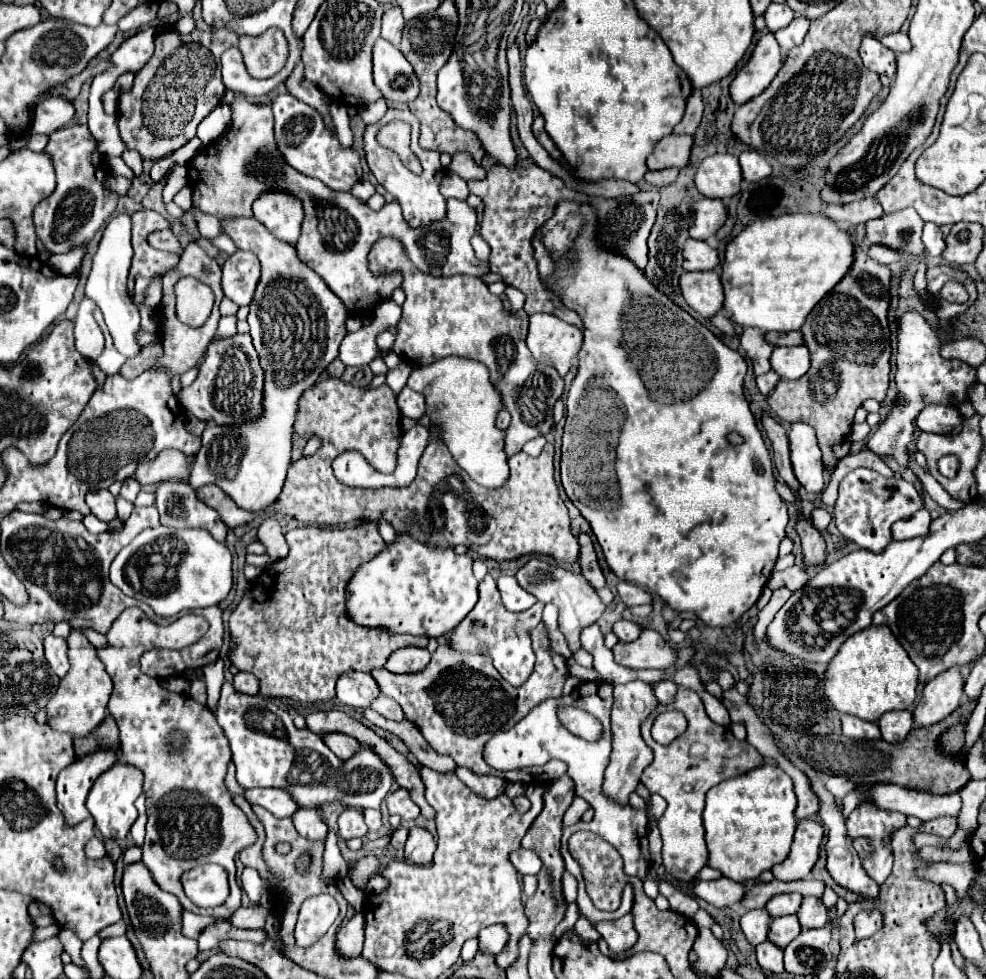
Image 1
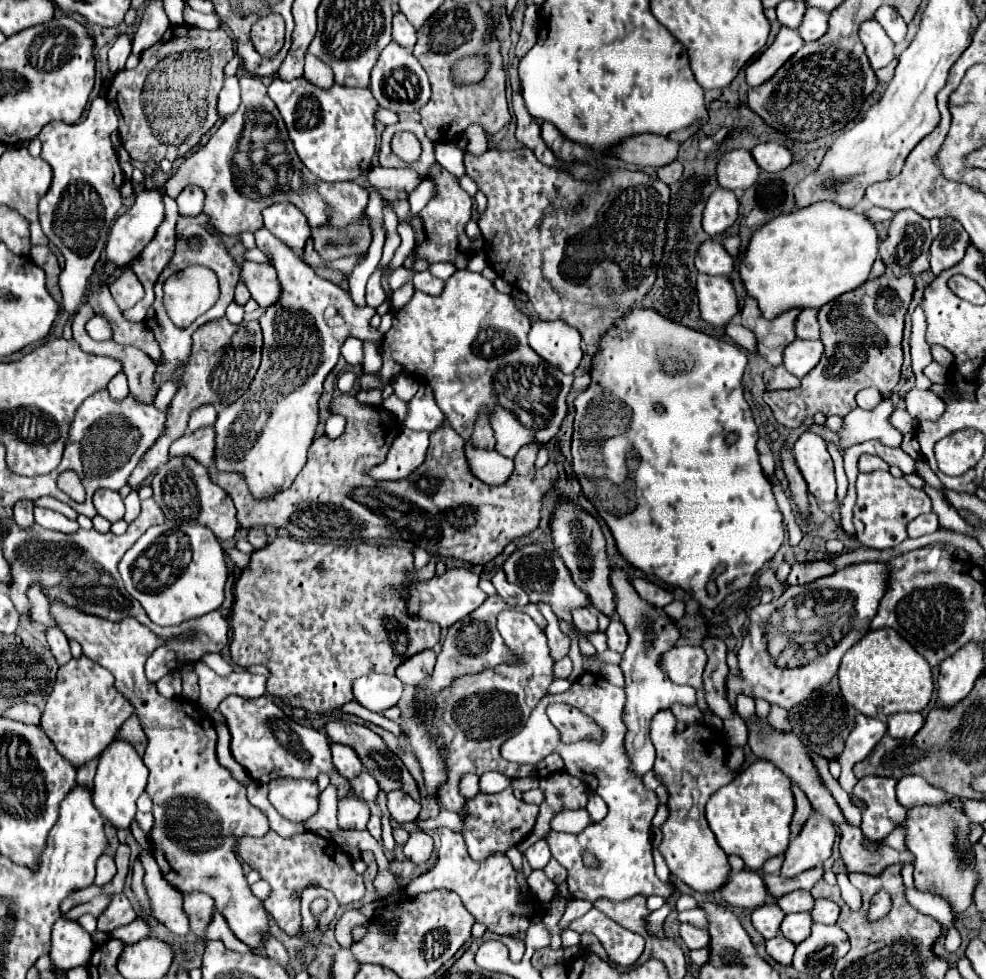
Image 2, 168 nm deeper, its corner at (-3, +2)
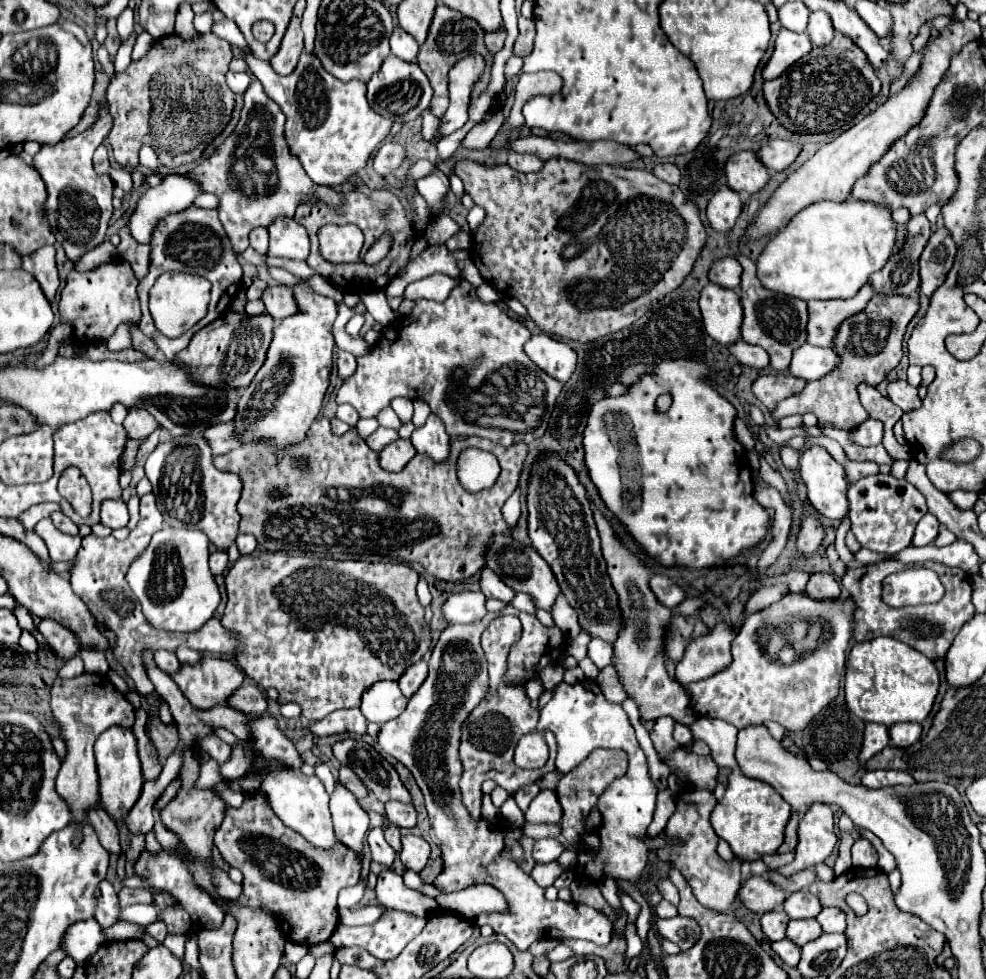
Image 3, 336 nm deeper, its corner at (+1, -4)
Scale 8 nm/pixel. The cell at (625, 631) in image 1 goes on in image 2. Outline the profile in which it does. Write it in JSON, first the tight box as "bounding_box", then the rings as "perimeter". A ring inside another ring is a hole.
{"bounding_box":[606,618,628,652],"perimeter":[[[614,618],[606,630],[606,636],[608,636],[608,646],[610,650],[614,652],[624,652],[624,648],[628,646],[628,632],[624,628],[624,624],[620,624],[618,618]]]}

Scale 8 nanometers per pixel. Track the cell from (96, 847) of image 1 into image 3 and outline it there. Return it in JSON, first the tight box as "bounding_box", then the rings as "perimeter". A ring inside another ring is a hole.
{"bounding_box":[96,880,120,928],"perimeter":[[[102,880],[100,886],[96,888],[96,898],[98,898],[98,906],[96,906],[96,920],[100,922],[100,926],[108,928],[118,920],[120,914],[120,906],[118,906],[118,894],[112,888],[110,882]]]}

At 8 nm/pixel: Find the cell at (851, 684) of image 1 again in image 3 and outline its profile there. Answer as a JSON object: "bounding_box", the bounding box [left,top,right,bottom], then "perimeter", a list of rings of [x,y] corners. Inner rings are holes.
{"bounding_box":[846,638,940,748],"perimeter":[[[874,638],[860,642],[850,650],[846,662],[846,706],[864,722],[878,722],[890,728],[894,746],[908,748],[922,736],[920,724],[932,712],[940,688],[940,674],[930,658],[896,638]],[[902,722],[902,724],[898,724]]]}

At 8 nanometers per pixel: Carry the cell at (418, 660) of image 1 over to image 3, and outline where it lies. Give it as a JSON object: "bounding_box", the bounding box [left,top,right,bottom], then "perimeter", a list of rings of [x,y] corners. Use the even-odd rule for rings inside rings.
{"bounding_box":[398,660,428,698],"perimeter":[[[424,660],[416,662],[414,666],[410,666],[410,668],[402,674],[402,678],[398,680],[398,686],[400,686],[402,694],[404,694],[406,698],[410,698],[410,696],[422,686],[422,682],[426,680],[426,674],[428,674],[428,664],[426,664]]]}

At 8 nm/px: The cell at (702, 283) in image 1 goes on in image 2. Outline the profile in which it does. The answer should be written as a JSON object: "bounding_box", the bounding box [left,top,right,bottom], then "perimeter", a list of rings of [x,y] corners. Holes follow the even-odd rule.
{"bounding_box":[696,274,738,326],"perimeter":[[[698,274],[696,294],[702,318],[714,326],[726,326],[738,312],[738,298],[726,276]]]}

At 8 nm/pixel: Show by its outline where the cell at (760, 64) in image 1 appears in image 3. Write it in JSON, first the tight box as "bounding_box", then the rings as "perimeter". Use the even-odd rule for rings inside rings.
{"bounding_box":[762,28,812,80],"perimeter":[[[782,28],[778,38],[776,38],[776,44],[774,44],[772,58],[768,60],[768,64],[762,72],[764,80],[772,80],[772,78],[780,76],[796,60],[806,56],[810,50],[812,50],[812,42],[810,42],[808,34],[796,34],[796,32]]]}

